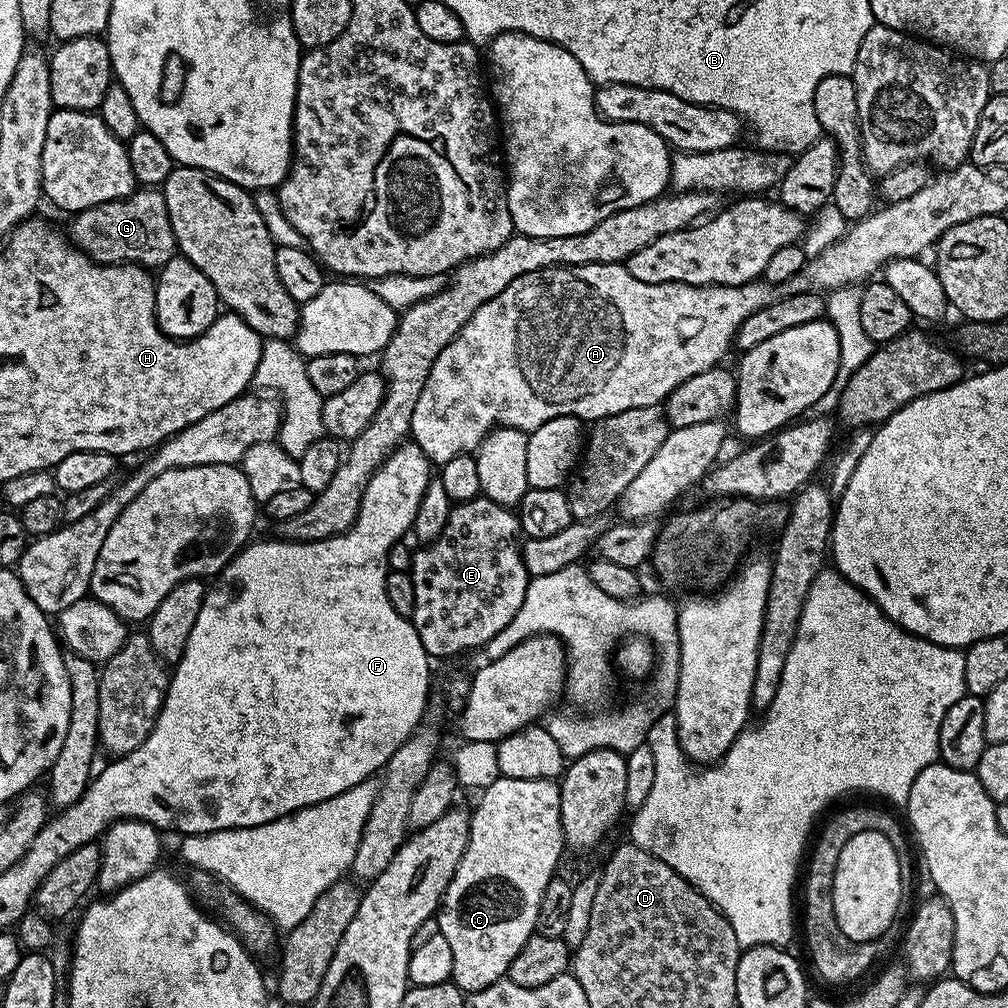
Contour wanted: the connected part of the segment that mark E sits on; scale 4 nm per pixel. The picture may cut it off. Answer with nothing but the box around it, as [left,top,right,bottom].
[410,494,530,657]

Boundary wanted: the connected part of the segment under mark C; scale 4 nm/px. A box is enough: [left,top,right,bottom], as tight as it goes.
[438,775,566,994]

